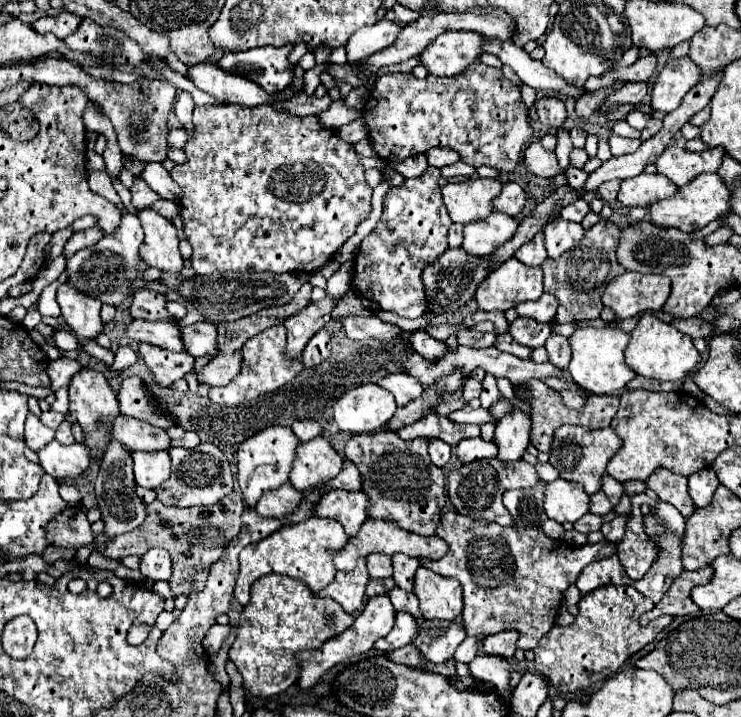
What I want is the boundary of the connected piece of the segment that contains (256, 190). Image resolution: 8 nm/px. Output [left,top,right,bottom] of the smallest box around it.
[170,105,372,275]

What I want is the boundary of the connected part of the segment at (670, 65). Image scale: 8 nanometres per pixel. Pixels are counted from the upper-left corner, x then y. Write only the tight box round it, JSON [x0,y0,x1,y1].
[652,57,698,113]

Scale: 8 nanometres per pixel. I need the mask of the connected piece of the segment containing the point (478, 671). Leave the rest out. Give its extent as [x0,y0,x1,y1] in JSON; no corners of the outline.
[468,655,510,697]

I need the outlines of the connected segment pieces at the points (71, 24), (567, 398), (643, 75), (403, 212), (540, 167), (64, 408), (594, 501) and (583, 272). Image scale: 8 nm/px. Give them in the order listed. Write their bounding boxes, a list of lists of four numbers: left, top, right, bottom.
[[30,11,82,39],[558,389,586,409],[586,55,656,89],[352,167,452,319],[524,139,564,177],[53,387,69,413],[590,491,612,517],[542,219,626,323]]

